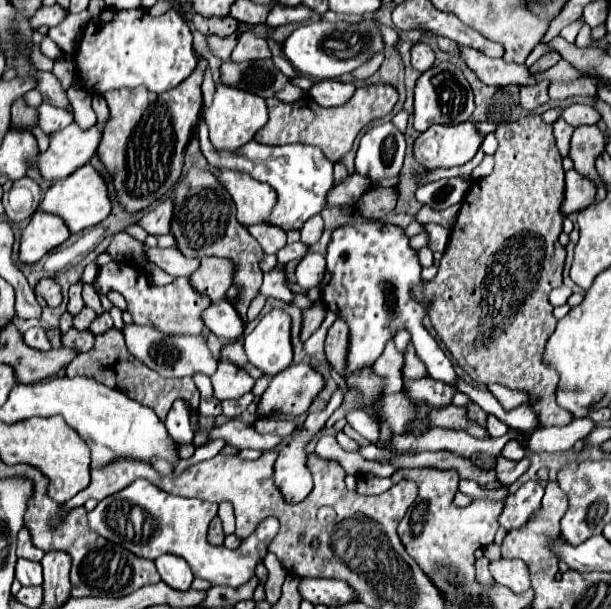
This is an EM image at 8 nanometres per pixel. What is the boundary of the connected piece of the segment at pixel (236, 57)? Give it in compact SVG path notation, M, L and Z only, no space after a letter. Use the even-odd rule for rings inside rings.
M253 32L241 34L239 42L231 54L231 60L233 62L245 62L245 60L261 60L261 58L271 58L267 40L255 36Z

